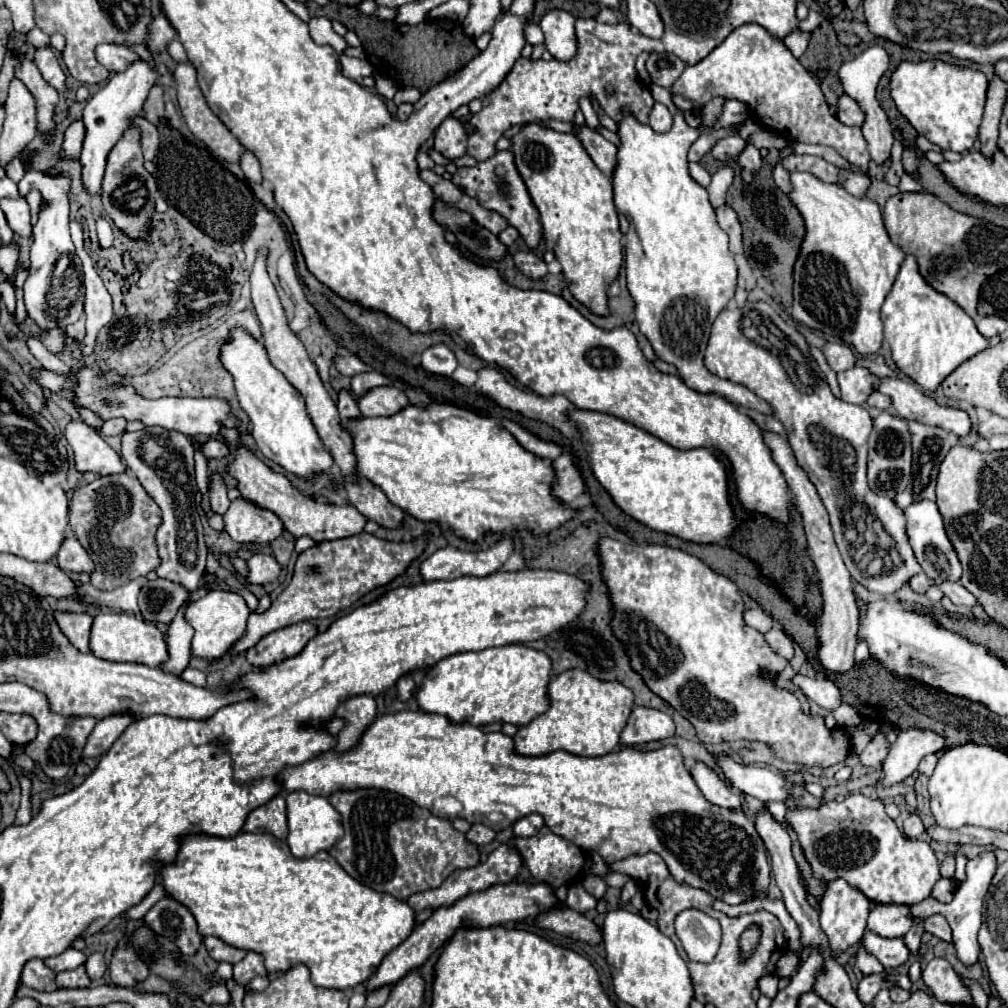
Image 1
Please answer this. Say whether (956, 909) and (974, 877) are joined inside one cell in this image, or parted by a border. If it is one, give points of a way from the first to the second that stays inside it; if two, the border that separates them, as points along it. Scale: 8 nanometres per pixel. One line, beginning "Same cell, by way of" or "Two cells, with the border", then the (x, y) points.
Same cell, by way of (964, 893)

